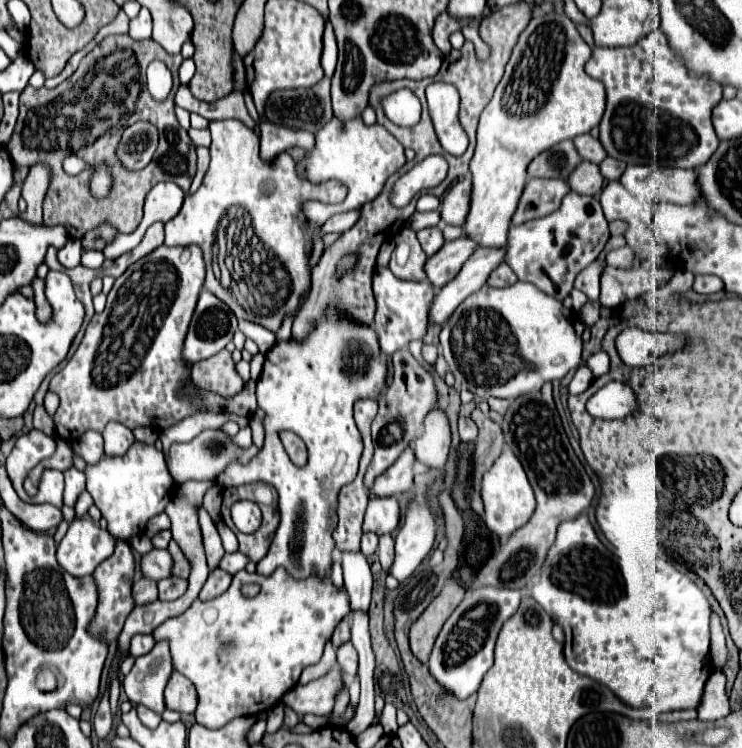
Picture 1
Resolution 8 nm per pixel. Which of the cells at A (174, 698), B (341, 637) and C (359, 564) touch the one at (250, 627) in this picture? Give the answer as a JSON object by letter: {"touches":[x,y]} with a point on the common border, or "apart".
{"A":{"touches":[193,686]},"B":{"touches":[337,625]},"C":{"touches":[348,597]}}

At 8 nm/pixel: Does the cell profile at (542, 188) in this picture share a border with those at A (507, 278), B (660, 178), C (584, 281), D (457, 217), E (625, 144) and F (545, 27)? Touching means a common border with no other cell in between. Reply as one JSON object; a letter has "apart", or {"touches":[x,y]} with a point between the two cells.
{"A":"apart","B":"apart","C":"apart","D":"apart","E":"apart","F":{"touches":[518,202]}}

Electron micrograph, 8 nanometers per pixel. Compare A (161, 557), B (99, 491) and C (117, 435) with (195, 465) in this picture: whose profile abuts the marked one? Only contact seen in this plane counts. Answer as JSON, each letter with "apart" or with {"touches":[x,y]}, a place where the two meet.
{"A":"apart","B":{"touches":[169,471]},"C":"apart"}

